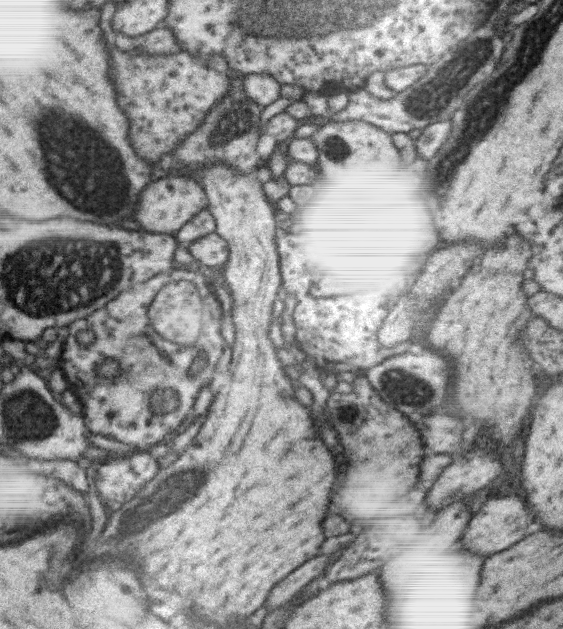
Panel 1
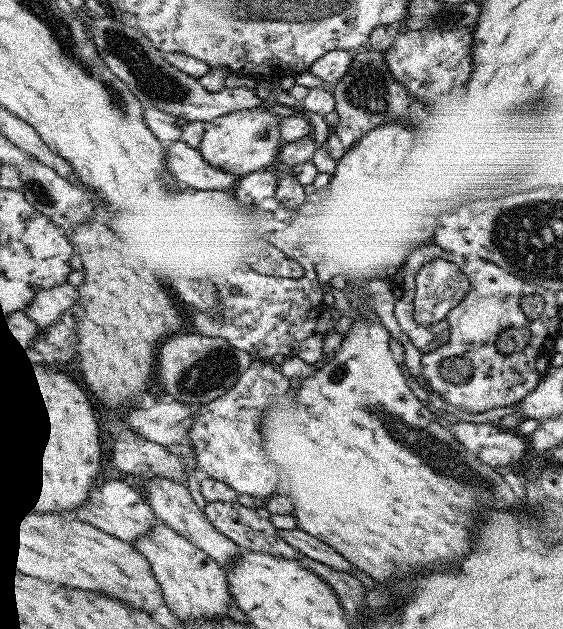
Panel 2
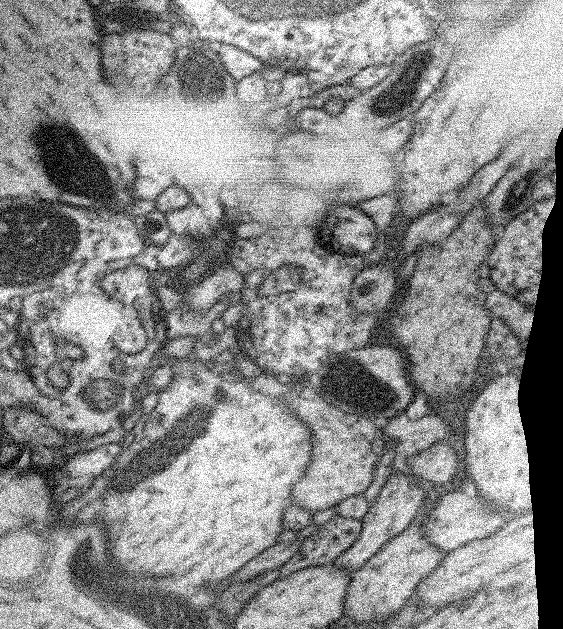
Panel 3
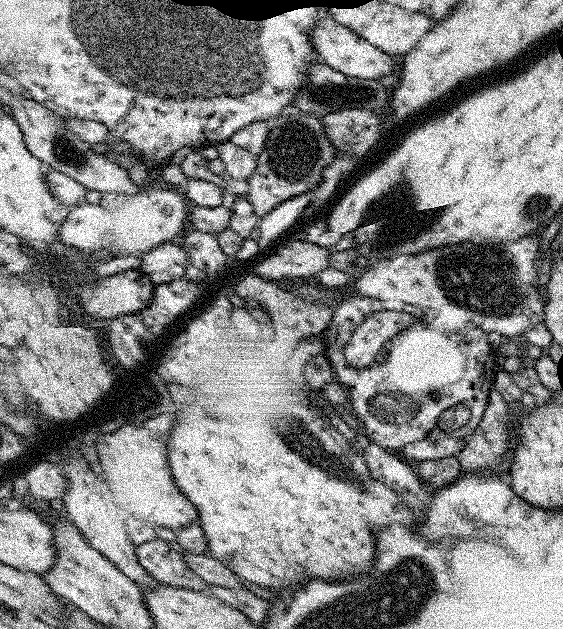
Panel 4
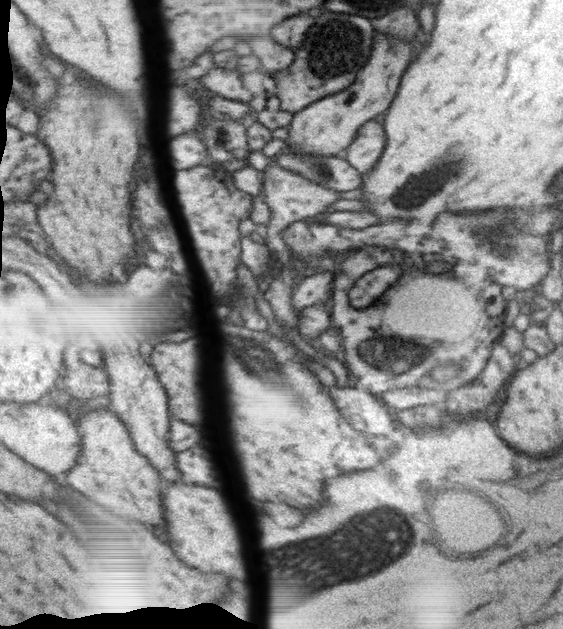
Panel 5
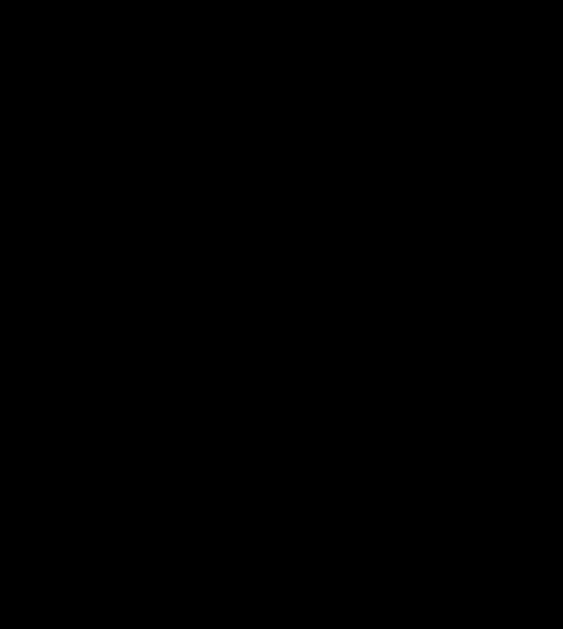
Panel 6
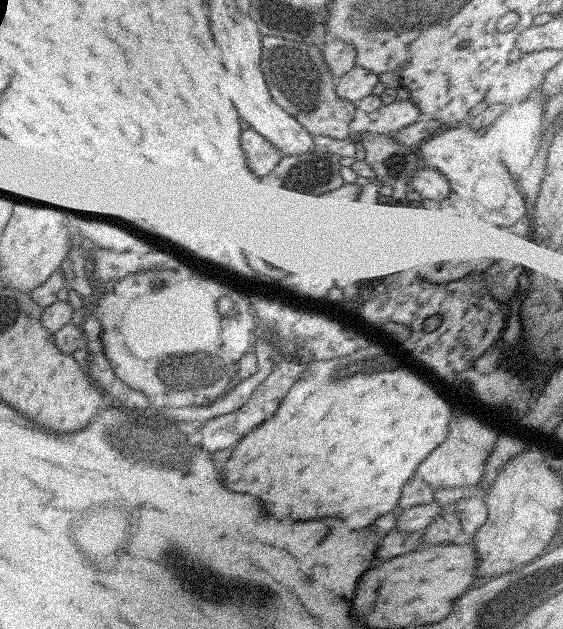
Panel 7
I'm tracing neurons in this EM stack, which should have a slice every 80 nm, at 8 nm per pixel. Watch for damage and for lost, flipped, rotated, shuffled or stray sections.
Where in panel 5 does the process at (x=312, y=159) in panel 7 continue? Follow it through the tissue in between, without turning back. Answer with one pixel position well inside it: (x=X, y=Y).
(x=330, y=172)

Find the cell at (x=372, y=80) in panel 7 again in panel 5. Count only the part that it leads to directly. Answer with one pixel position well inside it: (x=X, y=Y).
(x=276, y=58)

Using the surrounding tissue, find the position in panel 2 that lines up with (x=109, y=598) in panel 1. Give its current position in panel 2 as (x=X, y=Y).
(x=525, y=566)

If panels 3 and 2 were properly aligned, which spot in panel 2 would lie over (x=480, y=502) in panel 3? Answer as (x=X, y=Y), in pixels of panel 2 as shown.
(x=81, y=490)

